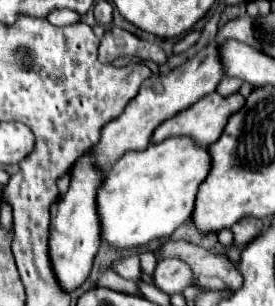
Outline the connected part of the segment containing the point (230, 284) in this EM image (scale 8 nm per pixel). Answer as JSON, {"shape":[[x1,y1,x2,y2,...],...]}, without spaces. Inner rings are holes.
{"shape":[[167,240,159,250,157,258,179,258,193,266,195,280,193,286,203,290,237,290,241,286,241,274,237,266,227,262,223,256,213,254,201,246,185,240]]}

